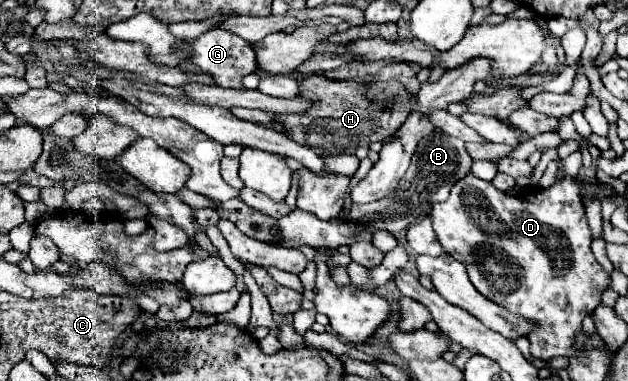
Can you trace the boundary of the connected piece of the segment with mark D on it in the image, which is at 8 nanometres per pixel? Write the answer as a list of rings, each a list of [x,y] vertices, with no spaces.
[[[574,151],[566,159],[558,159],[558,169],[564,175],[552,187],[524,195],[508,195],[490,181],[468,173],[450,189],[450,197],[444,203],[434,203],[432,207],[432,225],[440,245],[448,255],[464,263],[472,285],[490,301],[532,321],[528,341],[534,359],[548,361],[556,355],[572,355],[570,347],[574,333],[582,327],[584,315],[600,305],[602,293],[610,287],[610,273],[600,267],[590,249],[592,233],[576,181],[580,167],[582,155],[580,151]]]

